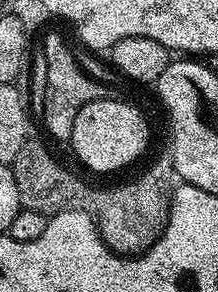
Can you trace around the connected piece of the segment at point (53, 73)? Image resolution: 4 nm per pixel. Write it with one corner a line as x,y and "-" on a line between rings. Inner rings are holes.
49,32
45,38
40,41
43,48
44,57
47,58
47,84
46,94
43,99
43,112
39,117
40,123
45,123
45,128
57,140
68,142
71,138
71,129
75,127
75,118
79,115
79,110
83,110
83,106
91,106
91,102
96,100
104,100
110,95
109,88
105,84
100,84
93,76
88,76
81,69
81,64
77,61
75,53
69,49
69,44
57,32

